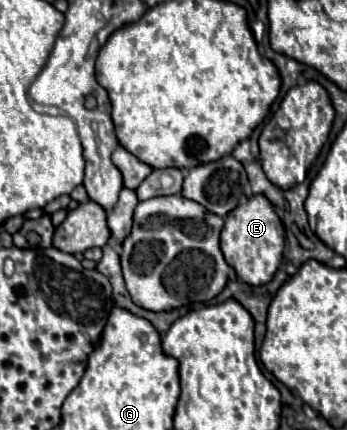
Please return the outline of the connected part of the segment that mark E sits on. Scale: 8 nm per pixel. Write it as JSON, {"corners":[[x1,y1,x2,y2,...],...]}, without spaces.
{"corners":[[255,194,245,204,237,206,229,216,225,218,225,226,221,230,221,252,229,266,233,266,239,280,245,280,245,284,261,286,273,280,285,250,285,230,275,214,271,202]]}

